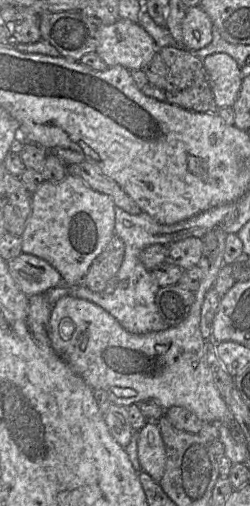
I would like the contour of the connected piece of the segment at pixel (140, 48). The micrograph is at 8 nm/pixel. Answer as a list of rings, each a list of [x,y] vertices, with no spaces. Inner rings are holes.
[[[120,18],[98,30],[95,52],[109,68],[122,66],[130,71],[143,70],[160,50],[139,23]]]

